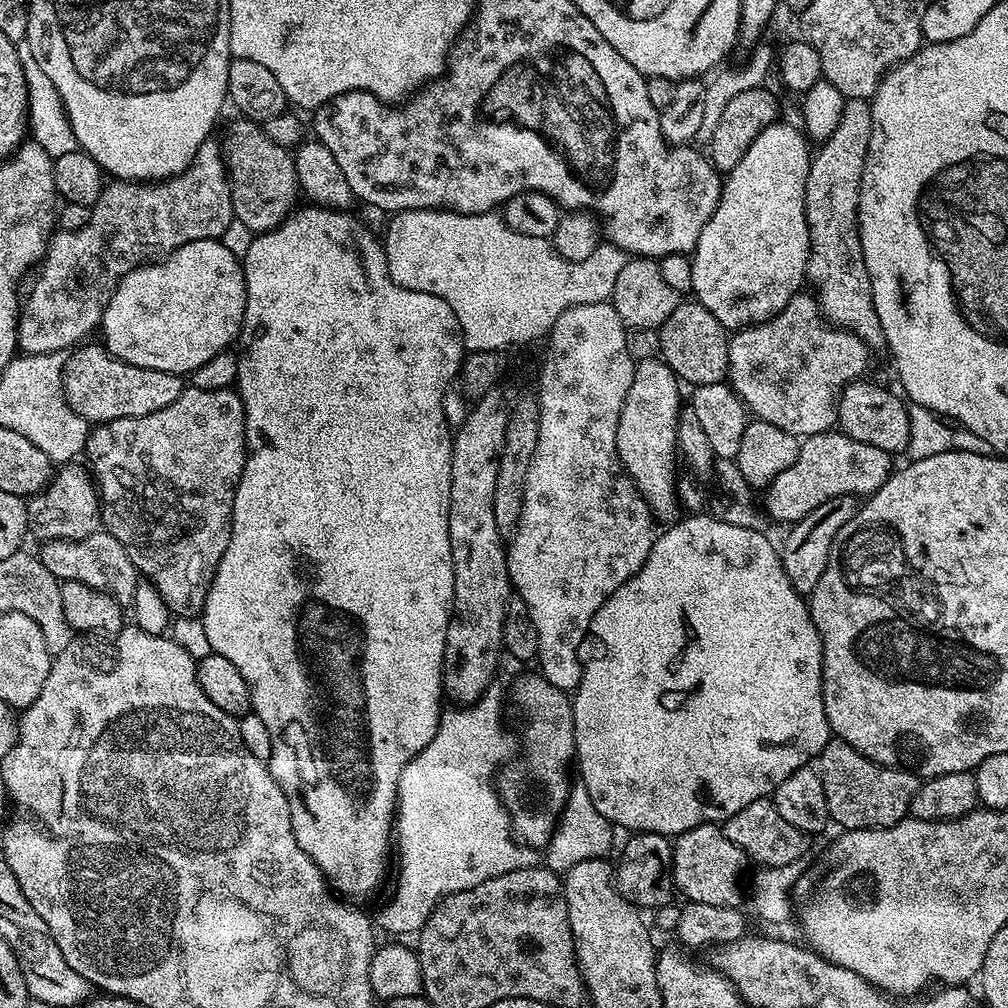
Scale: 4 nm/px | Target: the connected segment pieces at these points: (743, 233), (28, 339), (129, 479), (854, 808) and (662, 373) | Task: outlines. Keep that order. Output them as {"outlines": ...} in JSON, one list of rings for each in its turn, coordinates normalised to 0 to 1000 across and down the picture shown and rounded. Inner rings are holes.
{"outlines":[[[[771,121],[760,125],[740,149],[738,156],[721,172],[714,188],[714,199],[690,241],[685,257],[688,268],[687,290],[689,297],[716,324],[723,327],[742,325],[772,312],[786,295],[799,285],[802,257],[806,251],[804,228],[800,220],[798,197],[800,177],[806,163],[803,140],[793,126]]],[[[207,137],[190,158],[184,171],[158,181],[128,181],[112,178],[104,182],[97,200],[90,205],[89,220],[76,230],[56,232],[48,240],[48,247],[38,262],[40,271],[32,287],[23,295],[19,313],[19,340],[21,350],[37,353],[51,349],[71,347],[86,338],[91,328],[100,324],[103,309],[119,282],[119,277],[144,262],[162,259],[175,246],[193,238],[218,238],[232,217],[230,189],[224,178],[222,153],[217,142]]],[[[187,383],[184,384],[181,391],[177,391],[177,395],[173,395],[173,399],[169,399],[169,403],[164,403],[162,407],[153,407],[153,411],[141,411],[140,413],[134,413],[133,415],[117,415],[116,417],[110,417],[104,421],[94,422],[87,431],[87,439],[85,441],[85,453],[86,452],[87,456],[85,455],[85,460],[91,469],[91,475],[99,494],[99,514],[101,517],[102,527],[109,529],[113,534],[117,534],[117,538],[121,538],[121,542],[125,546],[125,550],[129,550],[129,558],[132,562],[134,562],[136,568],[138,568],[138,570],[142,572],[146,578],[153,581],[153,585],[157,588],[157,590],[159,590],[161,597],[165,599],[168,608],[170,608],[172,612],[197,612],[204,601],[206,586],[212,577],[212,569],[220,558],[220,550],[224,550],[224,542],[228,538],[228,530],[230,529],[230,507],[232,506],[232,490],[234,489],[236,478],[240,474],[242,460],[246,457],[246,436],[244,435],[244,423],[242,422],[242,400],[238,397],[237,388],[231,387],[230,385],[225,385],[224,387],[196,387],[195,385]]],[[[824,733],[808,755],[810,767],[815,772],[815,784],[819,784],[819,800],[826,818],[834,817],[834,822],[882,821],[898,813],[904,807],[907,788],[913,783],[915,774],[908,766],[900,762],[884,762],[881,758],[872,758],[862,750],[856,750],[847,740],[837,734]]],[[[650,355],[651,357],[635,357],[629,367],[629,379],[625,379],[625,387],[621,391],[621,399],[617,403],[615,408],[615,414],[613,415],[613,431],[611,432],[611,449],[615,455],[615,461],[619,463],[619,467],[626,472],[628,478],[631,480],[631,485],[635,487],[635,493],[643,499],[643,504],[646,506],[648,513],[652,517],[663,516],[659,518],[667,518],[676,511],[677,501],[675,492],[672,488],[673,471],[671,472],[671,454],[673,458],[673,445],[671,443],[671,428],[673,427],[673,415],[675,414],[675,407],[677,404],[677,398],[675,398],[675,385],[677,386],[676,378],[670,371],[663,366],[662,361],[658,356]]]]}

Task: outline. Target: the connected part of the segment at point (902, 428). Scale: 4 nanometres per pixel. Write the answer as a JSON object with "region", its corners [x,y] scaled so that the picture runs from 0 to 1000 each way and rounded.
{"region":[[[854,375],[837,384],[831,402],[831,425],[847,438],[859,438],[859,442],[871,442],[871,446],[882,450],[896,449],[903,438],[903,415],[901,401],[892,392],[888,393],[873,381],[864,381]]]}

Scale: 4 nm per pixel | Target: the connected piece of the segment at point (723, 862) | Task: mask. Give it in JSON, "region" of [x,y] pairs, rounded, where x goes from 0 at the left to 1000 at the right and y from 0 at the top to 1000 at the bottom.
{"region":[[[697,817],[688,823],[681,823],[670,830],[667,839],[667,876],[670,884],[680,890],[680,894],[700,899],[726,899],[730,894],[730,880],[734,877],[734,864],[740,858],[740,850],[724,831],[720,831],[717,820],[708,817]]]}

